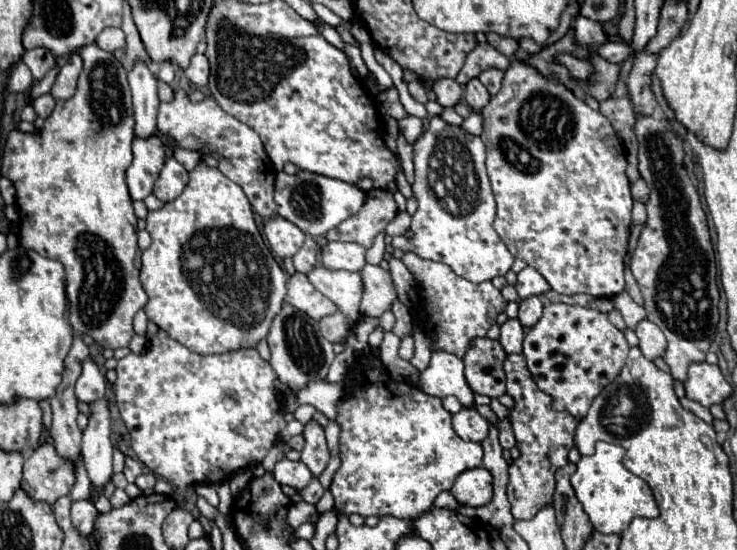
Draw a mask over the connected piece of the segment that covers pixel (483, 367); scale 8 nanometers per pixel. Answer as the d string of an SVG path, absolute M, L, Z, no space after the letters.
M487 337L475 339L463 359L469 387L479 395L501 397L505 393L505 357L507 355L499 341L491 341Z

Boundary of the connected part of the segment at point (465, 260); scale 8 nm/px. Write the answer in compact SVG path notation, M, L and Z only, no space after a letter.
M431 117L427 131L425 131L425 133L415 141L415 145L413 145L413 163L415 163L415 183L413 183L413 193L415 193L417 203L419 203L419 205L417 205L417 211L415 211L415 215L413 215L413 221L411 221L411 231L415 233L415 237L413 237L413 239L407 239L407 237L399 235L399 237L393 237L391 245L393 245L395 249L413 251L413 253L417 253L417 255L423 257L423 259L441 261L441 263L449 265L459 277L465 277L465 279L471 281L471 283L483 283L483 281L491 281L491 279L497 277L497 275L505 275L505 273L511 269L511 265L513 265L513 255L509 253L509 249L507 249L505 243L499 239L497 231L493 229L493 219L495 219L495 199L493 199L491 183L489 177L487 177L487 171L485 171L485 145L483 145L483 141L481 141L479 137L475 137L475 135L465 133L461 127L453 127L453 125L445 123L441 117Z

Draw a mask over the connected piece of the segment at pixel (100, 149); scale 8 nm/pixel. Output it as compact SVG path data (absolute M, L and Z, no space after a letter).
M85 45L79 51L83 71L77 93L71 99L57 101L55 111L47 117L39 133L11 131L5 143L1 175L17 189L21 215L19 245L33 249L43 257L57 259L67 273L69 321L77 333L85 333L101 347L127 347L133 333L133 315L145 307L147 293L139 283L141 249L137 247L137 217L125 185L125 169L131 165L133 143L133 105L125 67L113 53L97 45Z

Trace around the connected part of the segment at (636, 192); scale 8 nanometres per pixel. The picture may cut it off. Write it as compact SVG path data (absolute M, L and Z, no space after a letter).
M637 179L637 181L631 185L631 193L633 193L633 197L639 199L641 203L645 203L647 197L649 197L649 189L647 189L647 185L645 185L643 179Z

